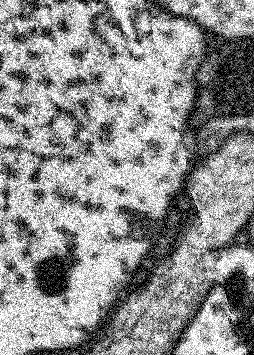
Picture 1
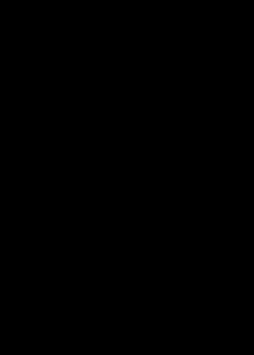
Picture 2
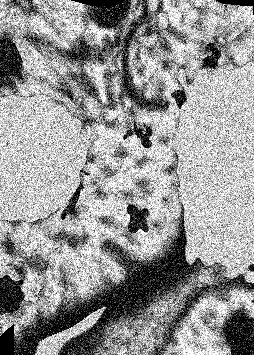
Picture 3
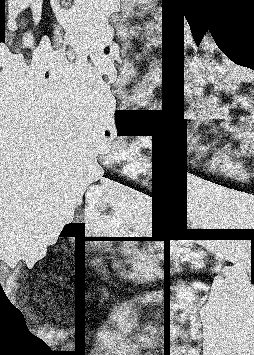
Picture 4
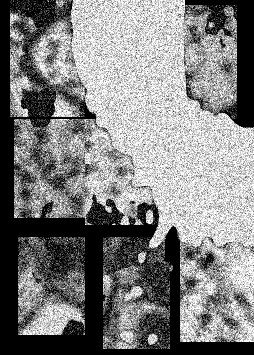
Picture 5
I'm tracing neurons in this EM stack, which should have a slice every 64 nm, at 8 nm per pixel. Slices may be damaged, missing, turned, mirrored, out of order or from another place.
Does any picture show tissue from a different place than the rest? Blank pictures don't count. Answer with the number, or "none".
none

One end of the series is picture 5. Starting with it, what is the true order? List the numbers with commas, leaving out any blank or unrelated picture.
5, 4, 1, 3

